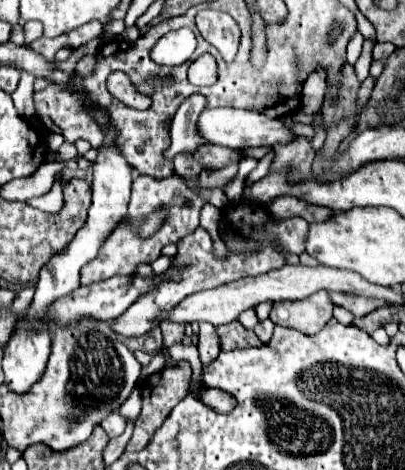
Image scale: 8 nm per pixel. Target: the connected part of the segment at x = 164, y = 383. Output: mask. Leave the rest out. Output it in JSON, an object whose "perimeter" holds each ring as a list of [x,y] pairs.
{"perimeter":[[[179,365],[173,369],[163,369],[145,379],[143,385],[143,409],[135,421],[133,437],[127,444],[127,451],[140,451],[153,437],[153,433],[163,425],[171,409],[187,395],[191,373],[189,365]]]}

